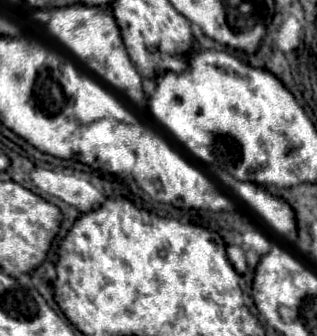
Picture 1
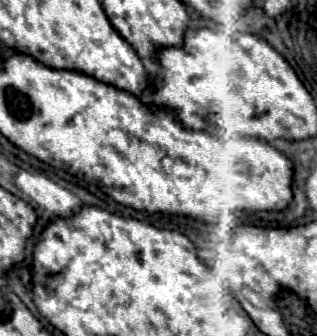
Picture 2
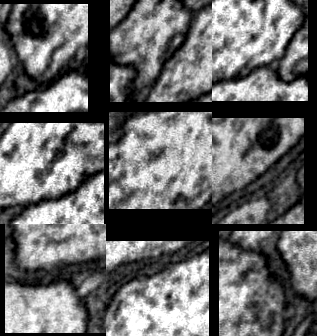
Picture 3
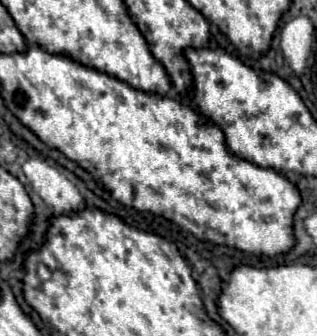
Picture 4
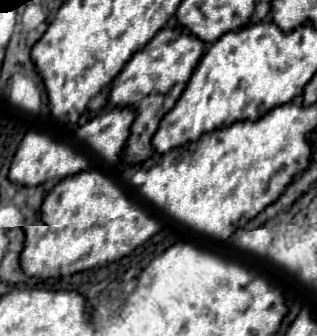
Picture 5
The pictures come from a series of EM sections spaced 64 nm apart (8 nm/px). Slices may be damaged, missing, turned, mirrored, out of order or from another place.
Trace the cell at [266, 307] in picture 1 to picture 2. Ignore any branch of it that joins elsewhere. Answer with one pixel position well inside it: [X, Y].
[315, 292]

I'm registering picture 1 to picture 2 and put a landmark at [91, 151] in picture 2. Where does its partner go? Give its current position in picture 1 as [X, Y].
[129, 142]

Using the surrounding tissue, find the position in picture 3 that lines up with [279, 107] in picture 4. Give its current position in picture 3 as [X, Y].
[20, 144]

